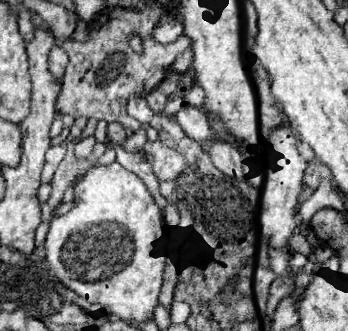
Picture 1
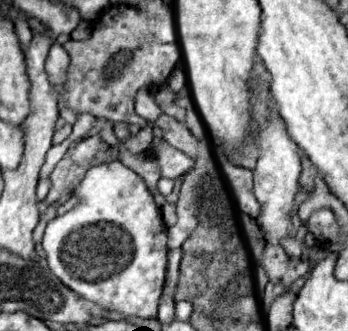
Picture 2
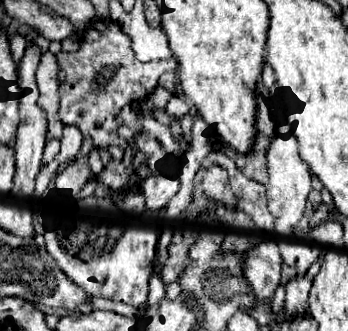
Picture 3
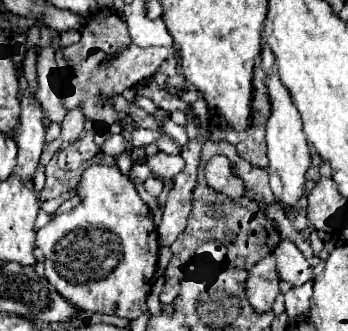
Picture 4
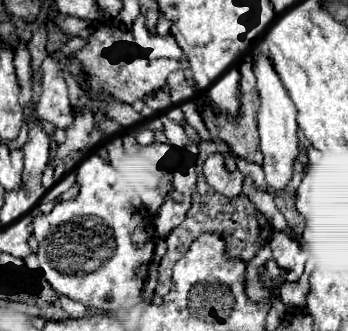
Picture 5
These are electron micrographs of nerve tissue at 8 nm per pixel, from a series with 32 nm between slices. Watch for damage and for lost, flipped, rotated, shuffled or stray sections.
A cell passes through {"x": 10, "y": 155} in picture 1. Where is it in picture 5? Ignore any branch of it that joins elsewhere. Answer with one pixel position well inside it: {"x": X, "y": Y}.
{"x": 6, "y": 164}

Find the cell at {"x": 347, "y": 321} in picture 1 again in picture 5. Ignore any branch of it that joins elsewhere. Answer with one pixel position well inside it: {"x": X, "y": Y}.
{"x": 335, "y": 303}

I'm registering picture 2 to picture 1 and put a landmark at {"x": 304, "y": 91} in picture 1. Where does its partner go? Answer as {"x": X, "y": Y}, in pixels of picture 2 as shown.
{"x": 302, "y": 93}

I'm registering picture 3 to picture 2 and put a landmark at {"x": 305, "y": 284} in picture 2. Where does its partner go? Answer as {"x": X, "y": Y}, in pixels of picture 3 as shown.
{"x": 320, "y": 269}

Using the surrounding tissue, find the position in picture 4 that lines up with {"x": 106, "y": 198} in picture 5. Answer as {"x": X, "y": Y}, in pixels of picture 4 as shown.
{"x": 113, "y": 207}

